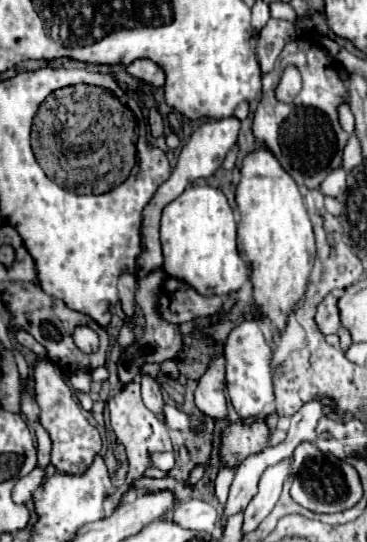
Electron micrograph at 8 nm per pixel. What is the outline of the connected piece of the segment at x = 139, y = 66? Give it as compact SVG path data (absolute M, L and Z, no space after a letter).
M137 59L137 61L129 63L127 73L153 87L163 87L163 83L165 83L165 73L149 59Z

